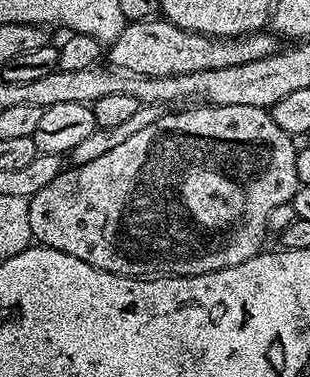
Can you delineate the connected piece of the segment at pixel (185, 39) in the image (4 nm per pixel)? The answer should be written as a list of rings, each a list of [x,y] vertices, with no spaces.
[[[154,17],[126,22],[121,36],[108,48],[107,59],[116,70],[130,71],[132,75],[171,77],[211,69],[231,69],[231,65],[247,65],[247,61],[271,57],[278,50],[278,36],[265,29],[253,31],[250,35],[237,35],[233,39],[221,39],[218,35],[184,31],[164,17]]]

